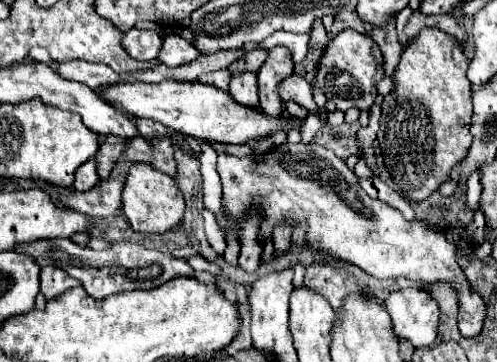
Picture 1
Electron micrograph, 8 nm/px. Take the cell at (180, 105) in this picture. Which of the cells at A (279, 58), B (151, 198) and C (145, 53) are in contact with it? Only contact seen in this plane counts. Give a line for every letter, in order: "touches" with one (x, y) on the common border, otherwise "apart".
A: touches (269, 116)
B: apart
C: apart

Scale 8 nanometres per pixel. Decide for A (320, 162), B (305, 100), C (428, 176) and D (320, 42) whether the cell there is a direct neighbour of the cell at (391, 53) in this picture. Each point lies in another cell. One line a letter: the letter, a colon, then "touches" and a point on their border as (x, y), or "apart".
A: apart
B: apart
C: touches (398, 61)
D: apart

